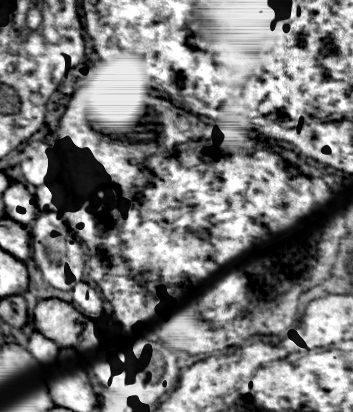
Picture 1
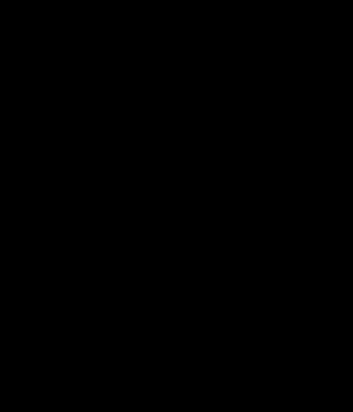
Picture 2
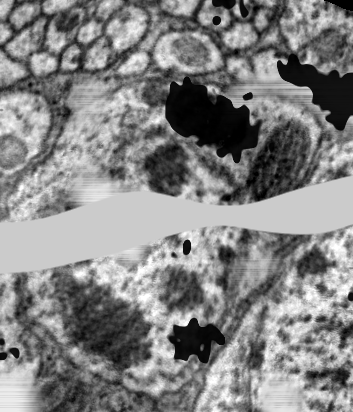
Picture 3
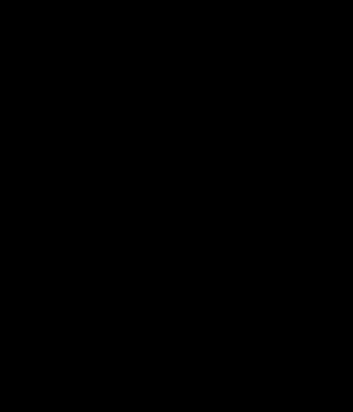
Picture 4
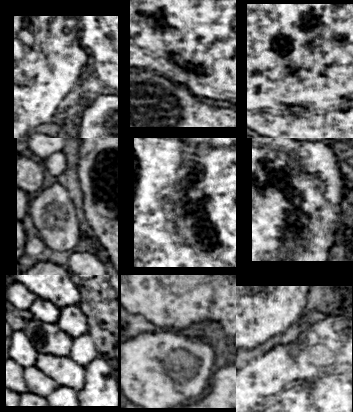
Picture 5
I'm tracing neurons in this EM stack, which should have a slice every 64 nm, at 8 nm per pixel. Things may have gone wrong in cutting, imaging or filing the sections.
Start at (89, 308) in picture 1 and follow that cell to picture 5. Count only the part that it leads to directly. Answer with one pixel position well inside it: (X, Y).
(92, 270)

